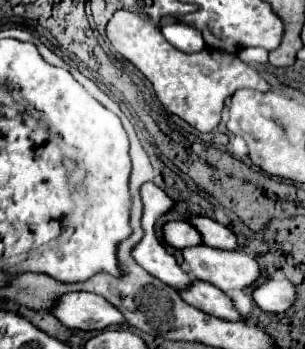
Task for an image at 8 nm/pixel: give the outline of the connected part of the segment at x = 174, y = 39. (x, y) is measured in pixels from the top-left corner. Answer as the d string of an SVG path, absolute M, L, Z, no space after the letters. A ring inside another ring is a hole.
M170 22L166 26L160 28L160 32L164 34L164 38L168 40L168 44L172 44L174 48L178 48L180 52L200 52L204 50L204 40L200 36L200 32L196 32L194 28L190 26L184 26L184 24L178 24L178 22Z

